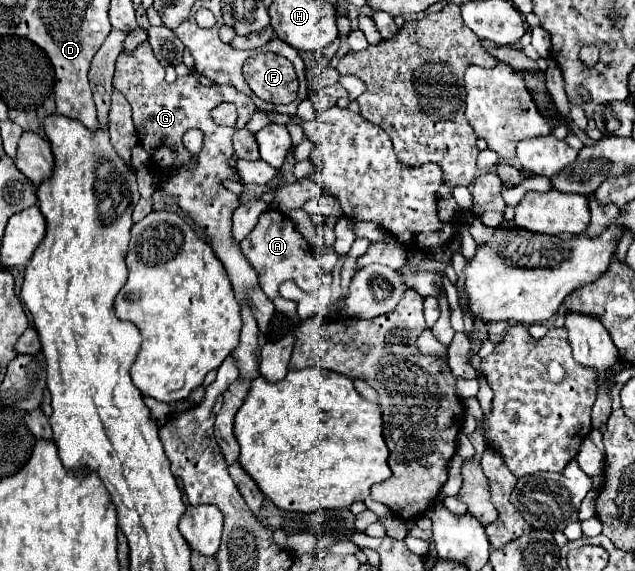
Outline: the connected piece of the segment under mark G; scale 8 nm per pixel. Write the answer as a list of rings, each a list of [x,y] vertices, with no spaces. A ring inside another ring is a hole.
[[[148,42],[138,44],[132,52],[126,52],[126,50],[120,52],[120,56],[116,60],[116,72],[114,72],[114,88],[118,92],[122,92],[124,98],[132,106],[132,120],[136,126],[138,142],[150,154],[152,162],[160,168],[160,176],[164,180],[162,190],[176,204],[180,204],[182,212],[188,214],[192,218],[192,222],[206,234],[216,258],[224,264],[224,268],[228,272],[234,296],[242,308],[242,322],[244,322],[240,342],[230,356],[236,360],[240,380],[254,380],[256,376],[260,376],[258,358],[256,358],[258,326],[256,326],[256,318],[252,314],[250,302],[248,302],[250,300],[248,294],[252,288],[260,286],[260,280],[258,280],[258,272],[244,258],[244,254],[240,250],[240,242],[236,242],[232,236],[232,214],[240,206],[240,196],[234,194],[232,190],[228,190],[222,182],[240,180],[238,172],[228,166],[228,160],[234,154],[232,132],[236,132],[236,128],[246,126],[246,122],[254,114],[256,106],[246,94],[238,92],[232,86],[202,86],[192,72],[178,78],[174,84],[166,84],[164,66],[154,58],[152,46]],[[220,102],[236,104],[236,108],[238,108],[236,126],[226,128],[226,126],[218,126],[212,120],[210,110],[214,106],[218,106]],[[190,128],[198,128],[206,136],[204,146],[202,146],[200,154],[196,156],[194,166],[190,166],[192,156],[188,154],[188,150],[182,144],[182,136]]]

